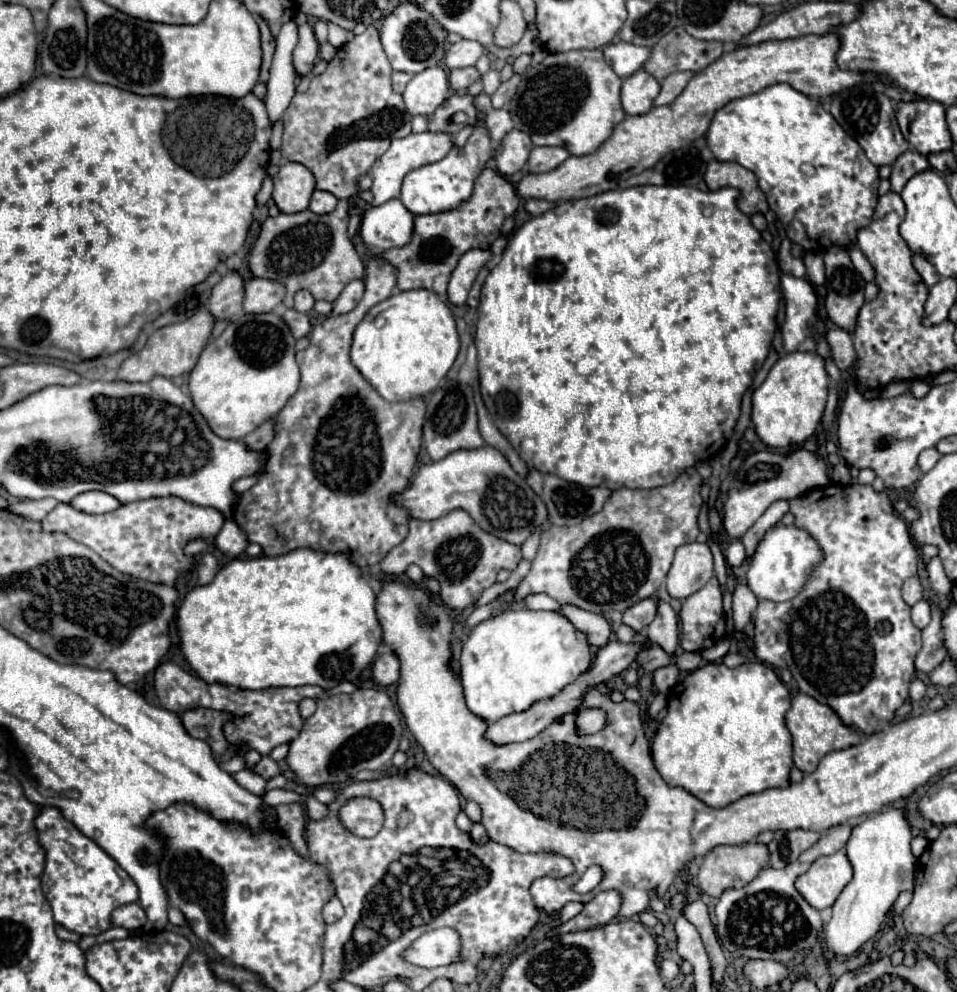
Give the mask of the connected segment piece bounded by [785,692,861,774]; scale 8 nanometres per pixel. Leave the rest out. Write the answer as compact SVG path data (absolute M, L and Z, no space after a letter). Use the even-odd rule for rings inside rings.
M801 692L793 698L793 704L785 714L785 722L793 736L793 762L801 772L807 772L807 774L817 768L819 760L825 754L833 750L843 750L861 742L861 736L853 728L845 726L829 706L819 704L815 698Z

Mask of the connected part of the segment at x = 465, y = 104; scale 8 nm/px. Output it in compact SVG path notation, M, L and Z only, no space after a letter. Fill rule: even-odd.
M449 96L439 110L429 116L429 132L445 132L455 136L463 126L477 122L477 110L473 106L473 96Z

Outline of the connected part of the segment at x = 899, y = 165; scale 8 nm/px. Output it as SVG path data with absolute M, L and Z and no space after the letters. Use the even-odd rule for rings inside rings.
M907 150L903 152L897 162L893 164L893 172L889 176L889 182L891 182L891 190L893 192L901 192L903 186L907 184L907 180L911 176L915 176L917 172L923 172L927 170L929 164L925 160L925 156L921 156L919 152L913 152L913 150Z

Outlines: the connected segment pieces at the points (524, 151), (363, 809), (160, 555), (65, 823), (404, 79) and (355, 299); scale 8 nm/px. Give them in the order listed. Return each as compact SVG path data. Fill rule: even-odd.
M511 130L503 140L501 140L501 150L497 154L497 172L503 176L511 176L515 172L519 172L531 152L533 144L531 138L527 138L527 134L523 134L521 130Z
M355 798L349 800L341 812L341 822L345 824L345 828L349 828L353 834L369 838L375 836L381 826L383 826L383 810L379 806L379 802L371 800L371 798Z
M149 498L119 506L119 510L107 514L85 514L71 504L57 504L41 522L45 532L63 532L71 540L95 550L105 562L119 572L147 582L175 586L181 572L189 572L195 566L195 558L187 558L183 548L191 540L211 538L223 526L223 516L215 508L195 506L181 498Z
M45 808L37 820L39 844L47 852L45 872L41 876L43 892L53 908L55 922L81 936L99 936L111 928L111 914L123 904L137 902L139 890L129 874L105 854L91 838L69 822L59 808Z
M393 72L393 76L391 76L393 92L401 94L401 92L405 90L405 86L407 86L407 82L409 82L411 78L413 78L413 76L411 76L411 74L407 74L407 72Z
M361 280L349 282L345 286L345 290L339 294L339 298L335 300L331 314L335 316L335 314L347 314L347 312L351 312L359 304L359 300L363 296L363 290L365 290L365 284Z

